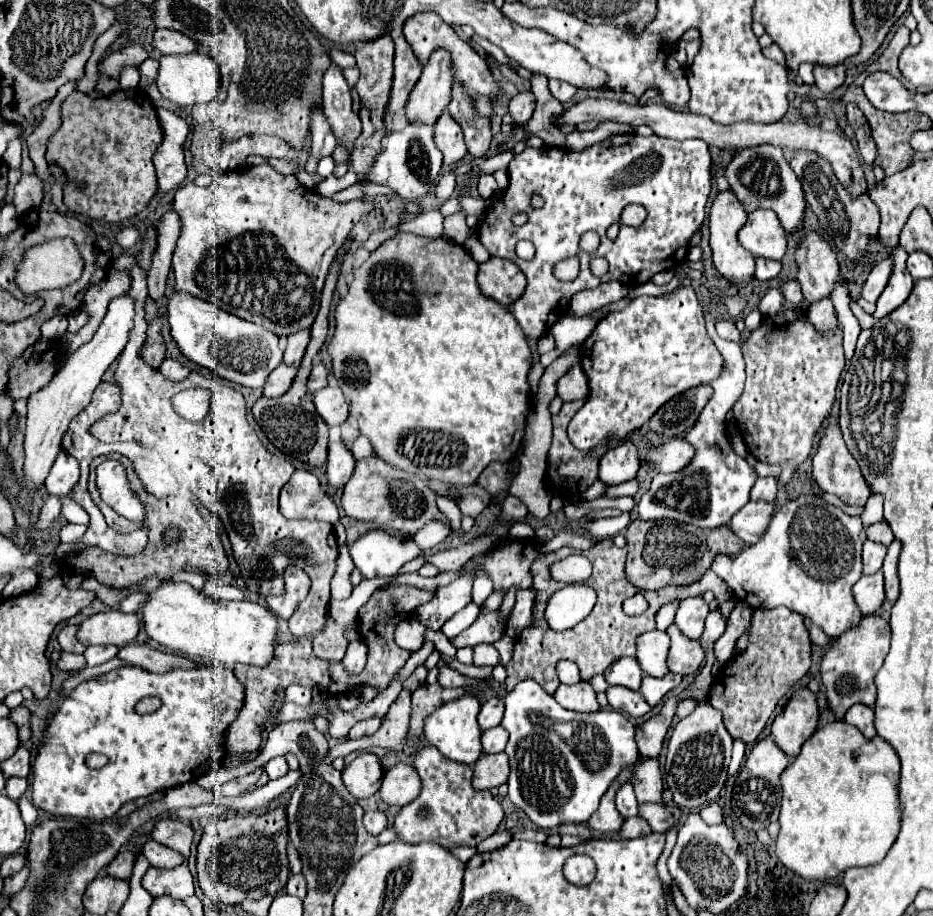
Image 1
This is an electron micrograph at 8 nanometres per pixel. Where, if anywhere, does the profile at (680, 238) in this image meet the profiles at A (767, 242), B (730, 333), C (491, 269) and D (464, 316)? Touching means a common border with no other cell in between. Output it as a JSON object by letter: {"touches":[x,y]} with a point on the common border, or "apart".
{"A":"apart","B":"apart","C":{"touches":[519,268]},"D":{"touches":[518,324]}}

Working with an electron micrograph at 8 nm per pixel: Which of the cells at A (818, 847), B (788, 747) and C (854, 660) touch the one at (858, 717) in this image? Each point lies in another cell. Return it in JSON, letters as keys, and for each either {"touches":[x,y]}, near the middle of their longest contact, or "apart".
{"A":{"touches":[858,729]},"B":"apart","C":{"touches":[857,703]}}

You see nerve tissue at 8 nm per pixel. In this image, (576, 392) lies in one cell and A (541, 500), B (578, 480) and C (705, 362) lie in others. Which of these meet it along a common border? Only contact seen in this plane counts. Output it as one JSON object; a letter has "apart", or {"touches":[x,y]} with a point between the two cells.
{"A":{"touches":[563,375]},"B":{"touches":[574,401]},"C":{"touches":[586,379]}}

